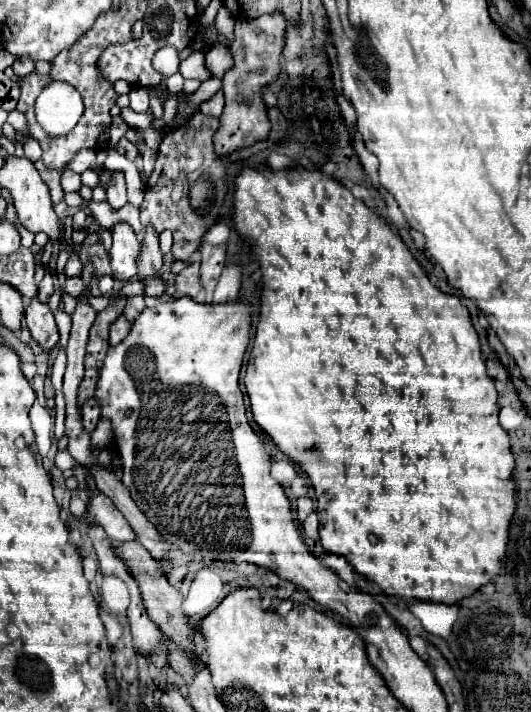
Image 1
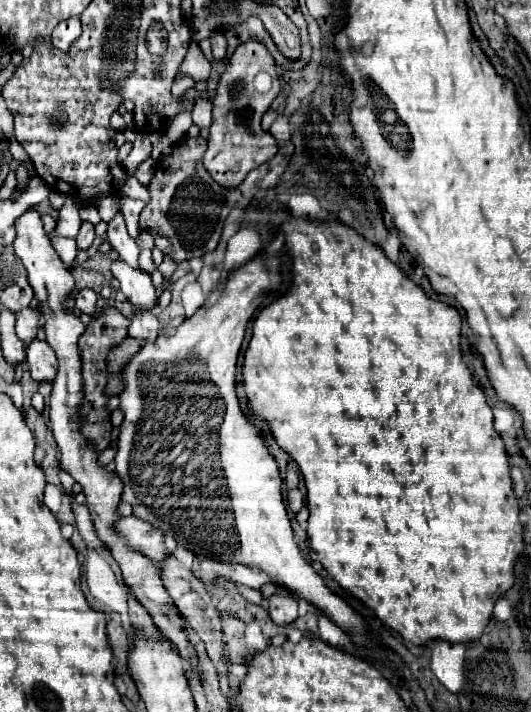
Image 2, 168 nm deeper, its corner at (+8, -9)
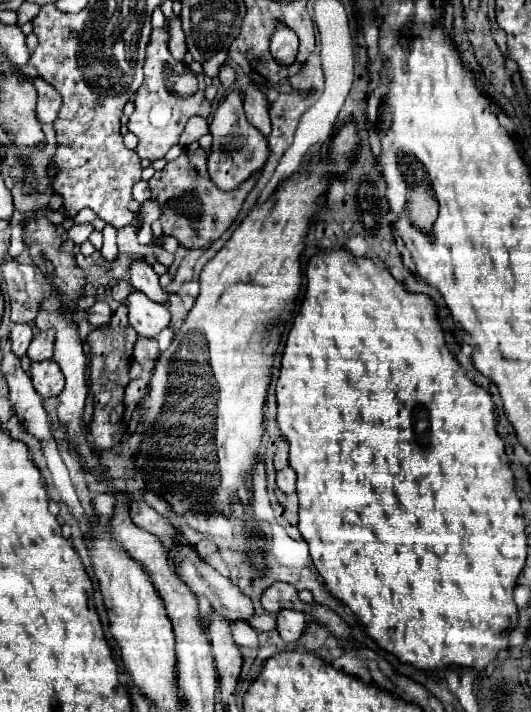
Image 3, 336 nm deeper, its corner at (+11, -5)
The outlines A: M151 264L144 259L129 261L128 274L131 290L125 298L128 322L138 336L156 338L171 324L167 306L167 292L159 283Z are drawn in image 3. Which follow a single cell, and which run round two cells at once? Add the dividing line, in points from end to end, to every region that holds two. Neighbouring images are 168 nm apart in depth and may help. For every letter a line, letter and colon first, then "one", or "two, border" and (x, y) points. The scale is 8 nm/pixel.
A: two, border (131, 288), (138, 288), (153, 300), (166, 304)

